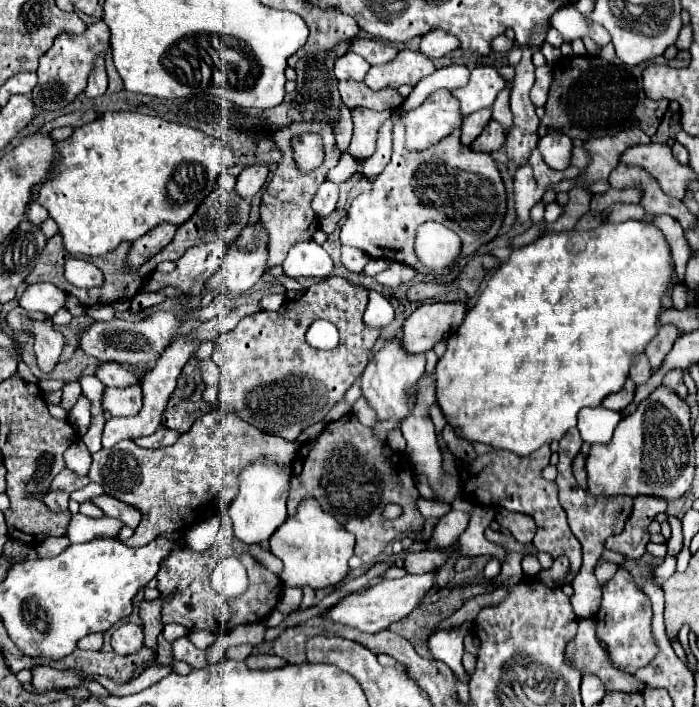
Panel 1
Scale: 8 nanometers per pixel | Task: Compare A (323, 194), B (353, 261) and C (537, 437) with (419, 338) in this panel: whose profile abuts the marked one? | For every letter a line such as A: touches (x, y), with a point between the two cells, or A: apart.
A: apart
B: apart
C: touches (459, 326)

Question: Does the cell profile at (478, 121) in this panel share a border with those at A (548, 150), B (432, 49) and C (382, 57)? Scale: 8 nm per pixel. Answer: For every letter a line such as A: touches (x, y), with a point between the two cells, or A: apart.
A: apart
B: apart
C: apart

